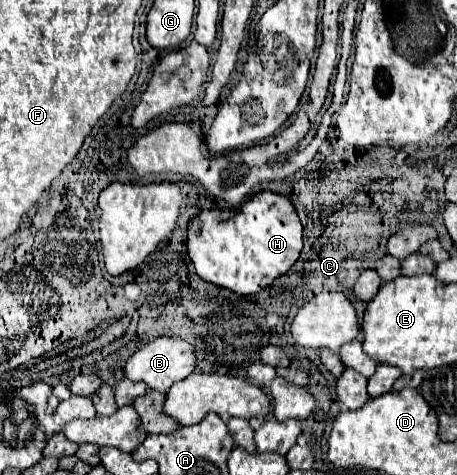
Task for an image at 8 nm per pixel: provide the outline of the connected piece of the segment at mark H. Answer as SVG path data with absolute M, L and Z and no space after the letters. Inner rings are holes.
M261 191L253 195L239 211L201 211L189 227L189 257L197 275L217 287L257 293L285 275L299 259L303 247L303 227L295 207L283 195ZM195 221L201 223L199 233Z

